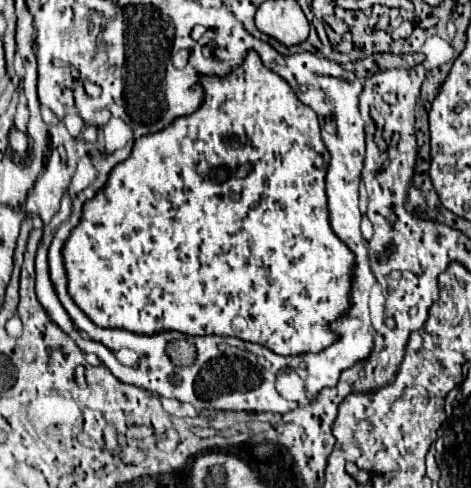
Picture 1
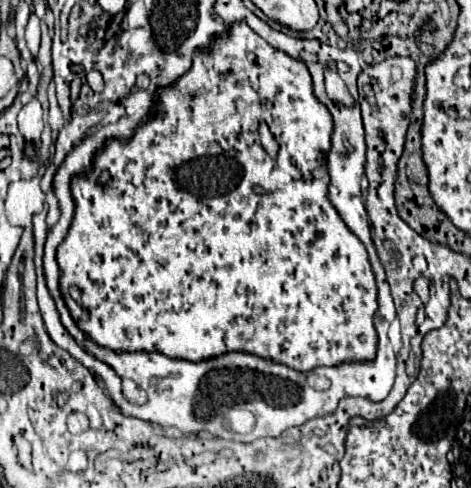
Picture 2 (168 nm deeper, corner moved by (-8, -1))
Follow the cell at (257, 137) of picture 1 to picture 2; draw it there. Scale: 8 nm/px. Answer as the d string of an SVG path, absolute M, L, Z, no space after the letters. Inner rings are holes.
M234 22L226 34L218 36L208 50L194 50L192 54L192 68L182 74L172 86L164 86L164 90L156 90L156 96L158 100L154 102L154 110L150 114L150 118L146 118L144 124L140 124L132 138L130 140L118 140L118 138L108 138L108 142L104 142L104 146L96 152L96 158L92 160L92 168L84 174L84 176L76 176L72 178L70 182L70 190L72 190L72 198L74 198L74 218L72 218L72 224L70 224L70 230L66 234L66 238L62 240L62 244L56 248L56 262L60 266L60 292L64 296L64 302L66 302L66 308L70 312L70 316L74 318L74 322L78 324L78 328L92 340L96 342L98 346L104 346L108 350L114 350L114 352L154 352L158 350L160 354L168 356L168 358L176 358L176 360L188 360L188 362L206 362L208 358L218 358L220 354L226 354L226 352L248 352L248 354L256 354L260 358L266 358L266 360L272 360L276 364L284 364L288 368L294 368L298 372L310 372L318 366L340 366L344 362L370 362L374 356L376 356L376 344L378 344L378 334L376 334L376 328L374 328L374 314L378 310L378 290L376 290L376 280L374 280L374 272L372 272L372 266L368 262L368 252L364 248L364 244L360 242L358 236L354 236L348 226L342 222L342 218L338 216L338 212L334 210L334 206L330 204L328 200L328 172L326 172L326 154L330 150L330 136L332 136L332 116L328 112L328 108L314 96L314 88L312 88L312 76L308 72L308 68L304 66L304 62L284 54L282 50L276 50L272 48L264 38L260 38L246 22ZM260 122L268 122L270 126L270 132L274 134L274 138L278 140L280 144L280 152L276 158L270 158L268 152L262 148L260 140L258 140L258 124ZM70 286L76 286L80 292L82 292L82 304L80 306L78 302L74 302L68 294L68 288Z

